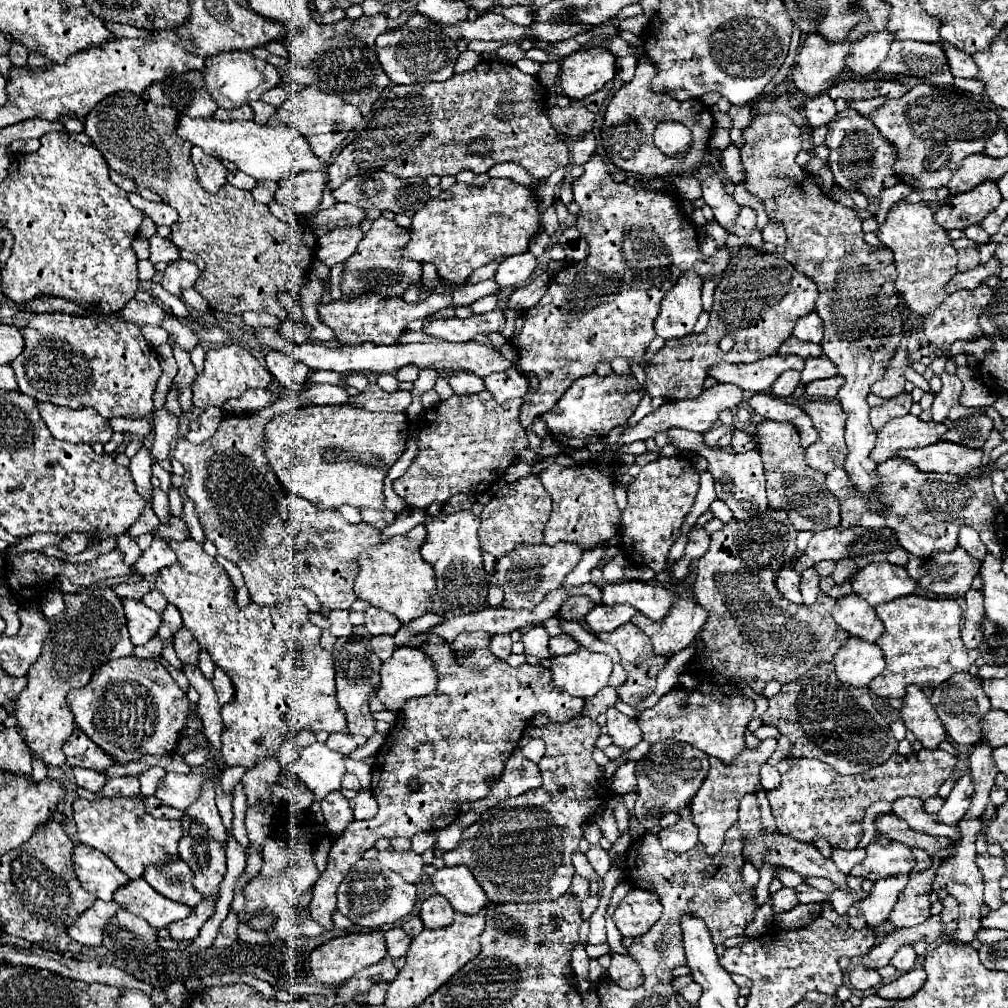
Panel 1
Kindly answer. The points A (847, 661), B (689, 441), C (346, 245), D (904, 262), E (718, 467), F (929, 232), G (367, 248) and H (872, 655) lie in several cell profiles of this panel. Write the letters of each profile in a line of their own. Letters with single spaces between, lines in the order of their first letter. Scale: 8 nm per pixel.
A H
B E
C
D F
G

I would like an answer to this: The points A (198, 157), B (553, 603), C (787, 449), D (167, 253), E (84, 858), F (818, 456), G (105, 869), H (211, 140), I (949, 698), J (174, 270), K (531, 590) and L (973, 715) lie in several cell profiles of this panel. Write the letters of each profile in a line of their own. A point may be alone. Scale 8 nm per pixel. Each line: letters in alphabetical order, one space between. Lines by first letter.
A
B
C
D
E G
F
H
I L
J
K

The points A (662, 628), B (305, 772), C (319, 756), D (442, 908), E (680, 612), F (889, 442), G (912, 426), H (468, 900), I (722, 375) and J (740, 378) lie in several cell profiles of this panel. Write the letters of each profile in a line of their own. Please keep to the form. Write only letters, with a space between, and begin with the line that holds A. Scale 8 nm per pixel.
A E
B C
D
F G
H
I J

